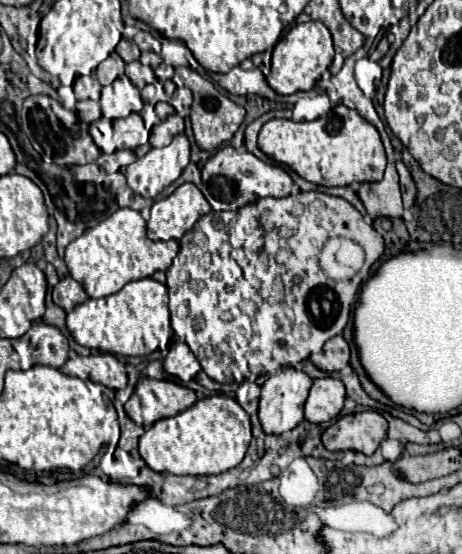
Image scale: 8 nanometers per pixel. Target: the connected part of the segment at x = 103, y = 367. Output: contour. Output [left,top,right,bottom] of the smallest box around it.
[62,354,128,390]

